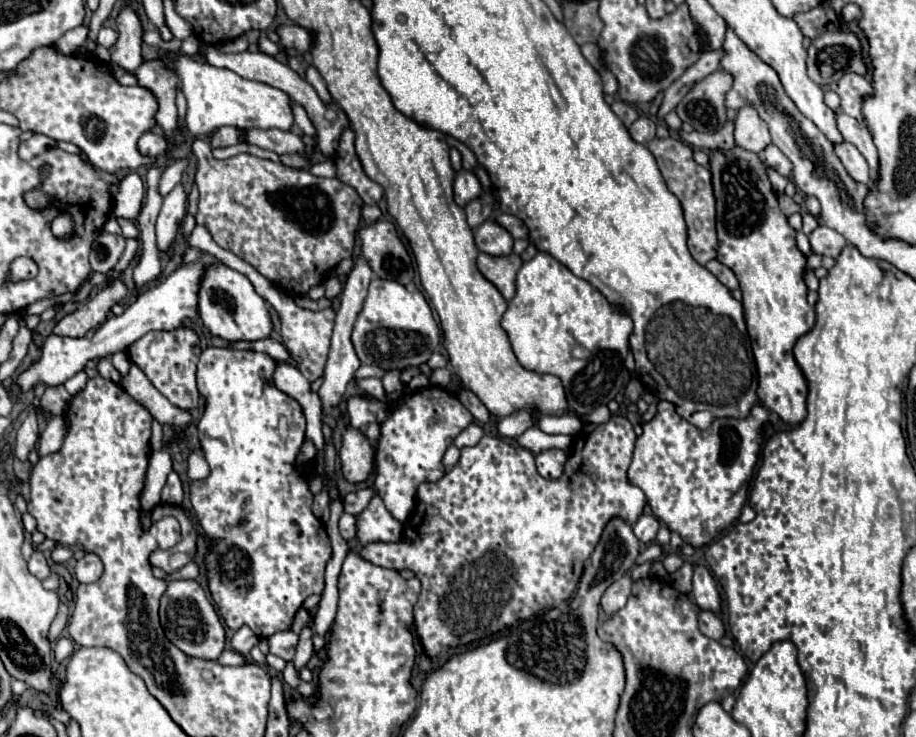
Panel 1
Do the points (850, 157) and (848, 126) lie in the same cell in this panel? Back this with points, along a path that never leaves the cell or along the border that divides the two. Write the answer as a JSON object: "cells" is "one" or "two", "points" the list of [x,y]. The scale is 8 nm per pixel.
{"cells":"two","points":[[844,142],[855,145],[861,152],[861,155],[867,160],[871,183]]}

